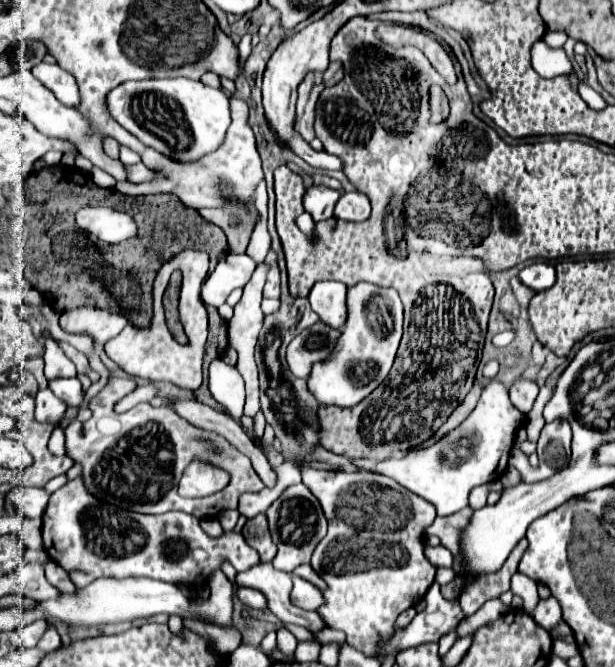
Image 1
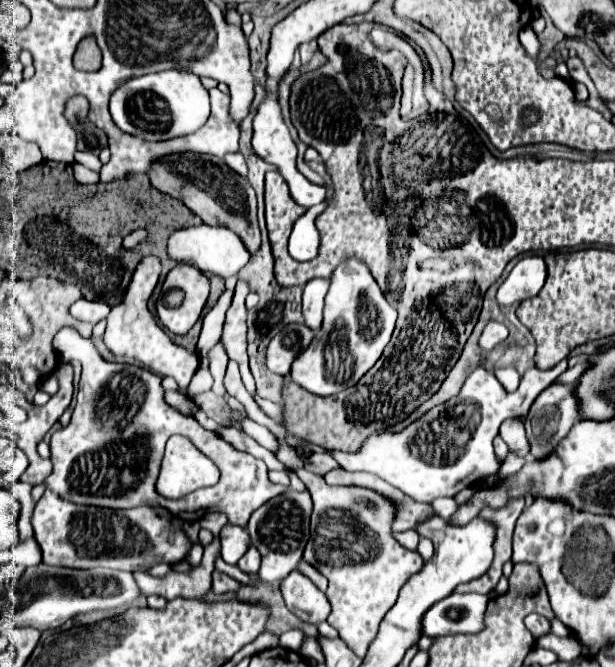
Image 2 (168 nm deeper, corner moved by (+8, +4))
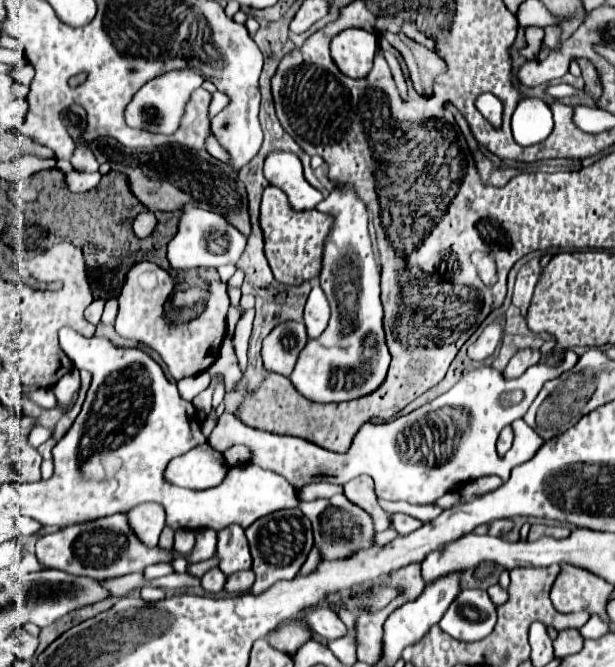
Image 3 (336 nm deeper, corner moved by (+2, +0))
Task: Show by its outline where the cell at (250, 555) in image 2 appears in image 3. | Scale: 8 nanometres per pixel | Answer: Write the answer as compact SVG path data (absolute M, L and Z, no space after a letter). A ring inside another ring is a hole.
M246 570L246 572L238 572L238 574L228 576L224 590L226 592L240 592L242 594L242 592L248 592L252 584L254 584L254 572Z

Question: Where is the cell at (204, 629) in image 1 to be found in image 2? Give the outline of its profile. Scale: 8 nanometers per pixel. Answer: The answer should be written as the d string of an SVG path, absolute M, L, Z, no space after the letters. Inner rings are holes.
M216 536L212 544L206 546L202 564L198 568L192 568L190 574L170 572L166 578L154 578L148 572L134 572L134 576L144 594L160 594L166 600L172 598L204 600L204 596L212 590L212 572L218 556L220 556L220 538Z

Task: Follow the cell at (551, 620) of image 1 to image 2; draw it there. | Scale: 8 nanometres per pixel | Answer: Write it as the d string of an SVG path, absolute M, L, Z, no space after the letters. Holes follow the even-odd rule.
M528 614L528 616L524 618L524 624L526 624L526 628L534 634L534 638L540 638L542 634L548 634L548 632L550 632L550 622L548 622L548 618L544 618L544 616L540 616L540 614Z

